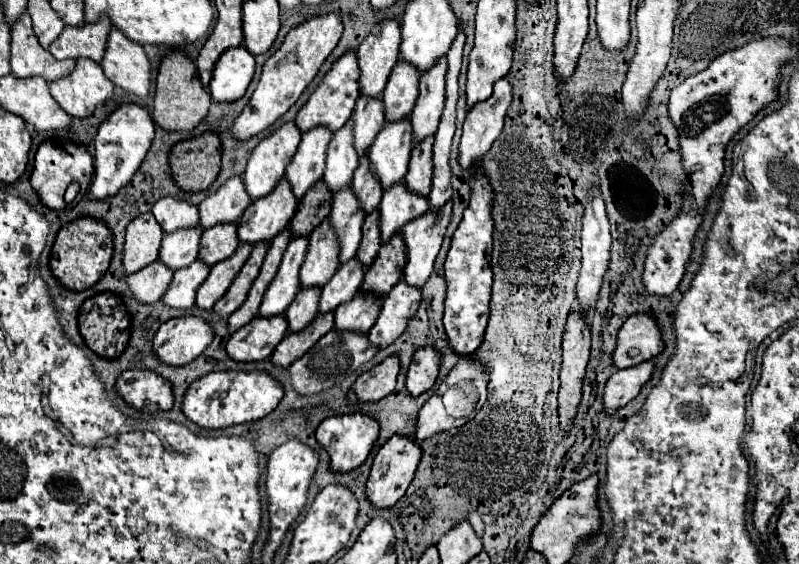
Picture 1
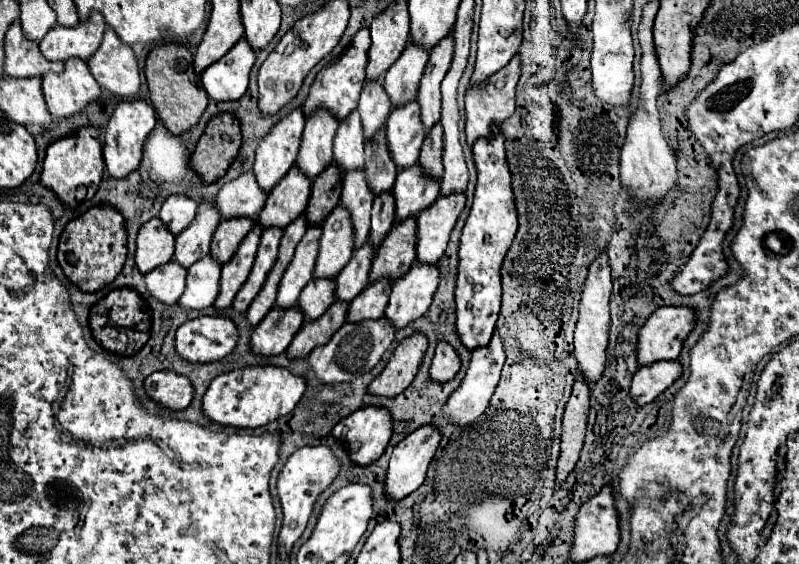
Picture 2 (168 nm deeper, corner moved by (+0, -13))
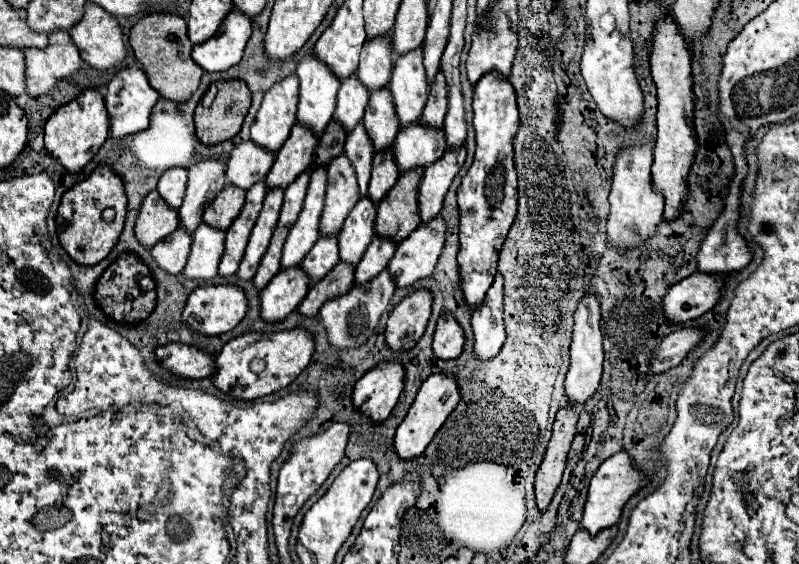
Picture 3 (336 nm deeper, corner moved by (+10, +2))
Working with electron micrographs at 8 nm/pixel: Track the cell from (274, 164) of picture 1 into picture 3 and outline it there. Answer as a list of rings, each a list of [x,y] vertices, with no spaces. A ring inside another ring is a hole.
[[[286,76],[266,92],[262,106],[252,124],[252,140],[272,152],[290,136],[290,130],[296,122],[296,104],[298,104],[298,76]]]

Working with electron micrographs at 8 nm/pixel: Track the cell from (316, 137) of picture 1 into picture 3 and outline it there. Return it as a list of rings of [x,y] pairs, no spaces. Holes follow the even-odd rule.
[[[314,52],[304,56],[296,74],[300,78],[298,122],[320,136],[332,120],[340,80],[322,60],[314,56]]]

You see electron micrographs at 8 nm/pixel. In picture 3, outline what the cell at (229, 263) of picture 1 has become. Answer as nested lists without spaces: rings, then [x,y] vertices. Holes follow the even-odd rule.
[[[260,180],[246,192],[246,204],[238,218],[232,222],[232,226],[226,230],[226,252],[220,262],[220,276],[230,276],[238,270],[240,260],[244,256],[244,248],[248,244],[250,232],[258,220],[258,214],[262,210],[262,202],[266,196],[266,182]]]

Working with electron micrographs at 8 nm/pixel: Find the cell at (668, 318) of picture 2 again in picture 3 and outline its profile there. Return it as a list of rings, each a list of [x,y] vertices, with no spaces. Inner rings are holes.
[[[694,272],[682,282],[674,284],[664,296],[664,312],[670,322],[688,322],[710,312],[718,300],[726,276],[706,276]]]

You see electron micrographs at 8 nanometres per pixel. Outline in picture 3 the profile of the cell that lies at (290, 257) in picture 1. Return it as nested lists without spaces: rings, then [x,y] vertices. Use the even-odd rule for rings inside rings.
[[[312,168],[310,170],[310,186],[306,192],[306,200],[302,206],[302,212],[292,226],[284,252],[282,252],[282,268],[290,268],[294,264],[300,264],[308,250],[314,246],[314,242],[320,238],[320,216],[324,210],[324,194],[326,194],[326,176],[328,168]]]

